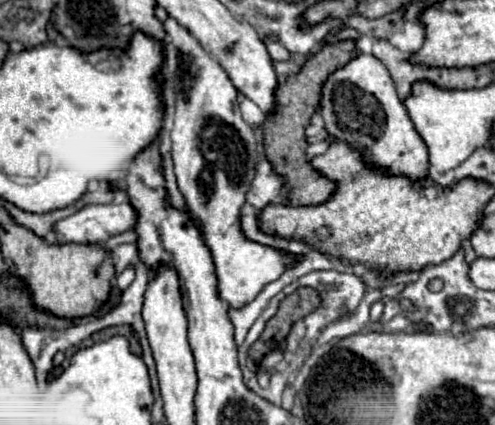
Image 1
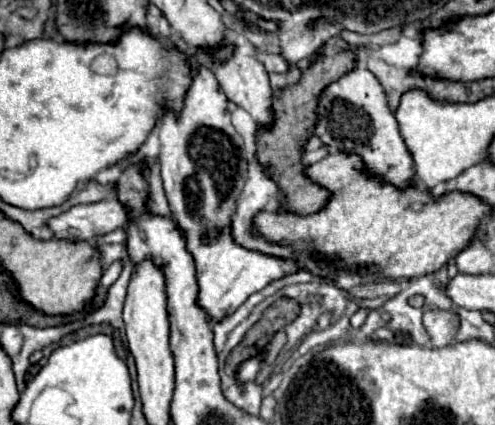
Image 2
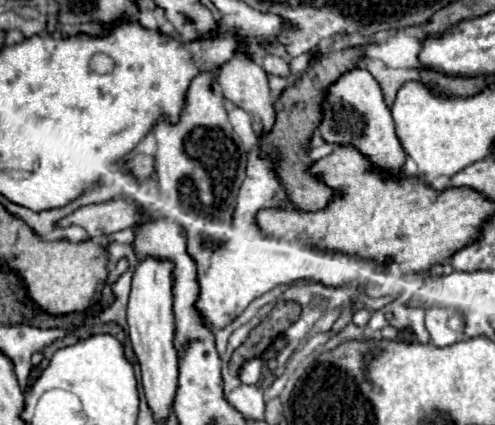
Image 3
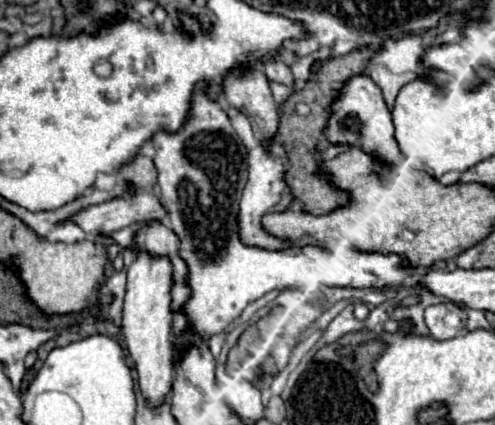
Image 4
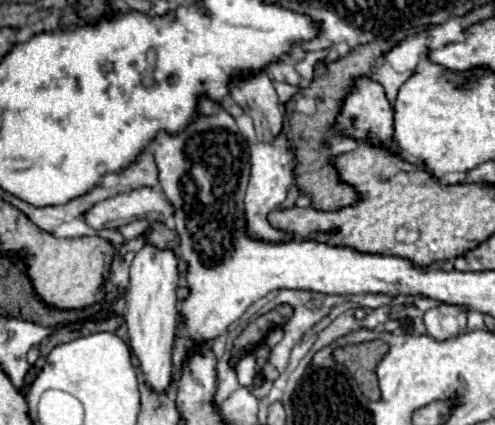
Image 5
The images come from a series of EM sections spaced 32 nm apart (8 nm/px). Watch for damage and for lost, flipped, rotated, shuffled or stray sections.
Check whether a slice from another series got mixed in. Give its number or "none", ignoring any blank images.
none

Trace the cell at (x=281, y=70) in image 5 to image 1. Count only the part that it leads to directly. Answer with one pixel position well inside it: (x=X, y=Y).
(x=278, y=54)

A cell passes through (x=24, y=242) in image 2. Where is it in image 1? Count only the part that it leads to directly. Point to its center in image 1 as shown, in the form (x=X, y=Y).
(x=73, y=281)

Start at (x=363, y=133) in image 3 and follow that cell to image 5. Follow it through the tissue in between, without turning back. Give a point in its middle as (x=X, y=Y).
(x=366, y=115)

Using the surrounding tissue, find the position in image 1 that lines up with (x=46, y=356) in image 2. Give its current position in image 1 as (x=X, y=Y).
(x=67, y=358)

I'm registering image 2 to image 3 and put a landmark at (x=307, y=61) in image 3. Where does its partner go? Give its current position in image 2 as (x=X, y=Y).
(x=310, y=62)

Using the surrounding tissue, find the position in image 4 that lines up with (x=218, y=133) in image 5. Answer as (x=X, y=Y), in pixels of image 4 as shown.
(x=216, y=136)

